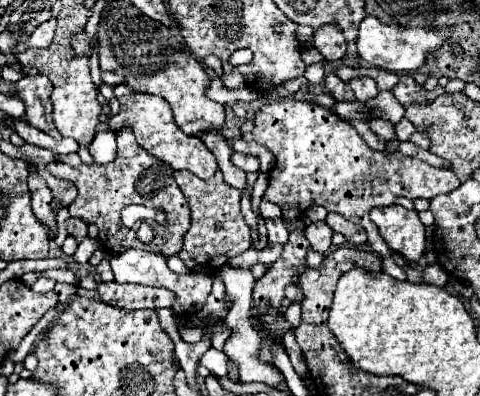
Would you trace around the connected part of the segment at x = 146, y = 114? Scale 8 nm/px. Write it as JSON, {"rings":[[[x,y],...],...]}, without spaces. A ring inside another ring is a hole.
{"rings":[[[124,84],[114,88],[114,96],[120,102],[120,112],[118,112],[118,116],[114,116],[110,120],[112,132],[120,132],[122,128],[132,128],[136,142],[146,152],[150,152],[152,156],[166,162],[172,170],[188,170],[202,180],[208,180],[210,176],[214,176],[214,172],[218,170],[216,158],[212,156],[212,152],[208,152],[208,148],[204,146],[204,142],[198,136],[188,136],[174,124],[170,106],[164,98],[150,96],[150,94],[136,94],[130,88],[126,88]]]}

